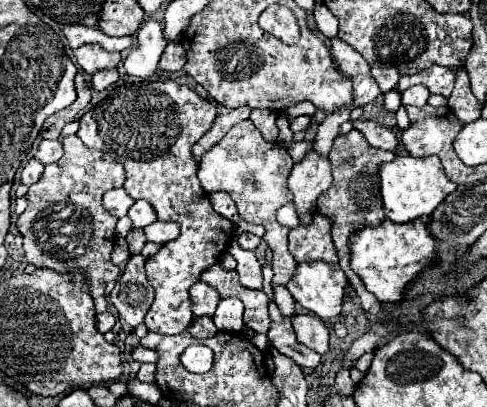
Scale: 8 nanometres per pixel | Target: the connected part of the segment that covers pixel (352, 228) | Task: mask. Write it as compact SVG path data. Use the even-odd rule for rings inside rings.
M351 130L347 136L337 136L333 140L333 148L329 152L329 160L333 166L333 184L327 192L323 192L317 198L317 212L327 214L333 222L333 242L335 242L335 250L339 256L339 266L343 268L343 272L347 274L351 286L355 288L361 306L365 312L371 314L379 314L379 300L369 294L361 282L361 278L351 270L349 266L349 236L355 234L359 228L365 226L377 226L385 220L385 212L383 212L383 202L381 202L381 192L379 192L379 164L383 162L391 162L395 158L393 152L385 152L385 150L377 150L371 148L365 140L363 134L359 134L357 130Z

